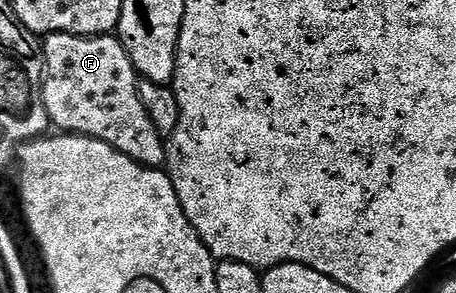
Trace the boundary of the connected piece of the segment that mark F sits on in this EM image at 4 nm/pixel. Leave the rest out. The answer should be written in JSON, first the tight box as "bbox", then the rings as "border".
{"bbox":[43,34,166,168],"border":[[[50,34],[43,39],[44,103],[48,121],[57,131],[65,134],[85,134],[97,138],[110,148],[130,156],[143,166],[160,168],[166,162],[166,142],[154,128],[146,108],[142,108],[142,96],[138,96],[138,75],[126,48],[119,37],[112,34],[95,34],[93,38],[77,34]]]}

